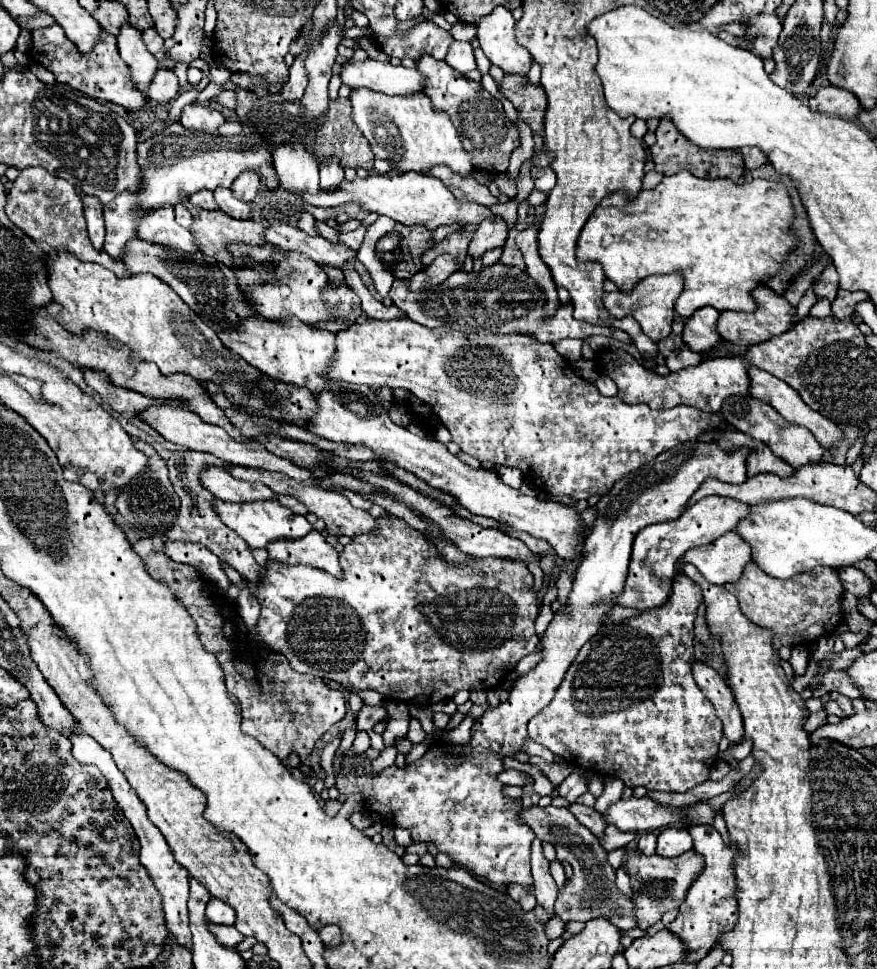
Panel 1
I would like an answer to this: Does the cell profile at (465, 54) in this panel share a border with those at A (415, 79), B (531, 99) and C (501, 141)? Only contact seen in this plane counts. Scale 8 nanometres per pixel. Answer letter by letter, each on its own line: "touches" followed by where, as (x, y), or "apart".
A: apart
B: apart
C: touches (453, 68)

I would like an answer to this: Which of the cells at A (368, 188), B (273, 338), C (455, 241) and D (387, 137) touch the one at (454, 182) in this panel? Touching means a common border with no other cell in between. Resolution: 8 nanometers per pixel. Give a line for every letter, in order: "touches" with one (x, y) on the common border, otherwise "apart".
A: touches (454, 194)
B: apart
C: apart
D: touches (450, 169)

